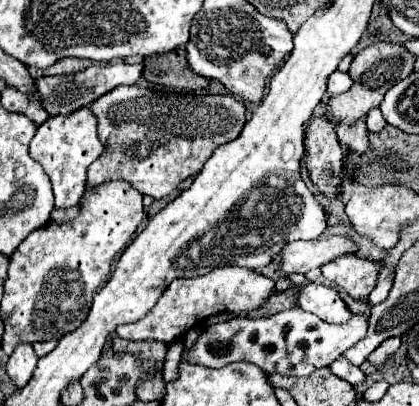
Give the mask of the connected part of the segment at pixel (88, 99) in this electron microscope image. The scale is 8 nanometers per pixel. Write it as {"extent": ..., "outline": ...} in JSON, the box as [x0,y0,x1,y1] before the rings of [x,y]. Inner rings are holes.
{"extent":[38,63,144,115],"outline":[[[116,63],[116,65],[92,65],[80,73],[72,75],[54,75],[54,77],[38,77],[38,95],[42,107],[50,115],[60,115],[60,113],[72,113],[84,105],[90,105],[96,101],[100,95],[112,91],[118,85],[134,85],[142,77],[144,67],[142,65],[128,65],[128,63]]]}

